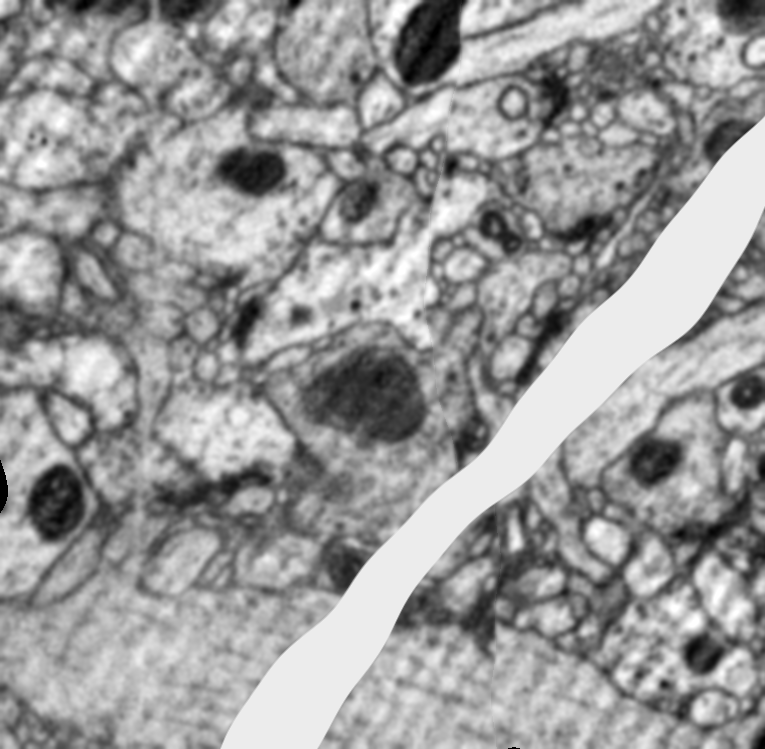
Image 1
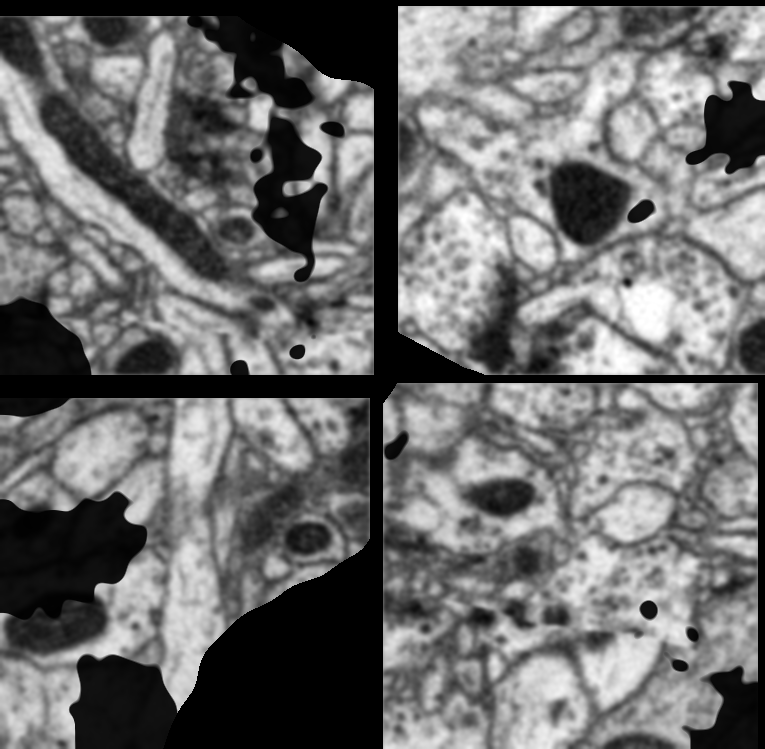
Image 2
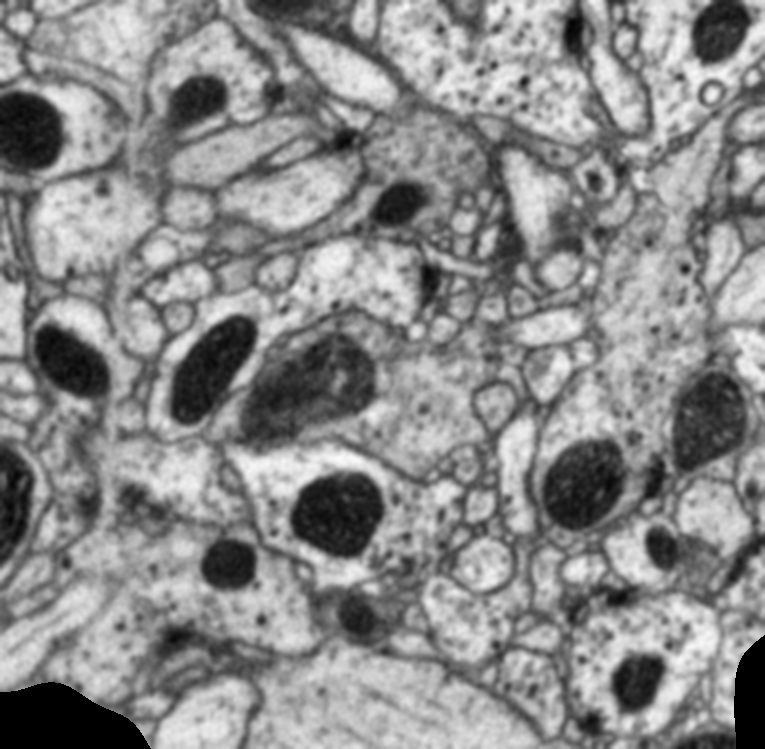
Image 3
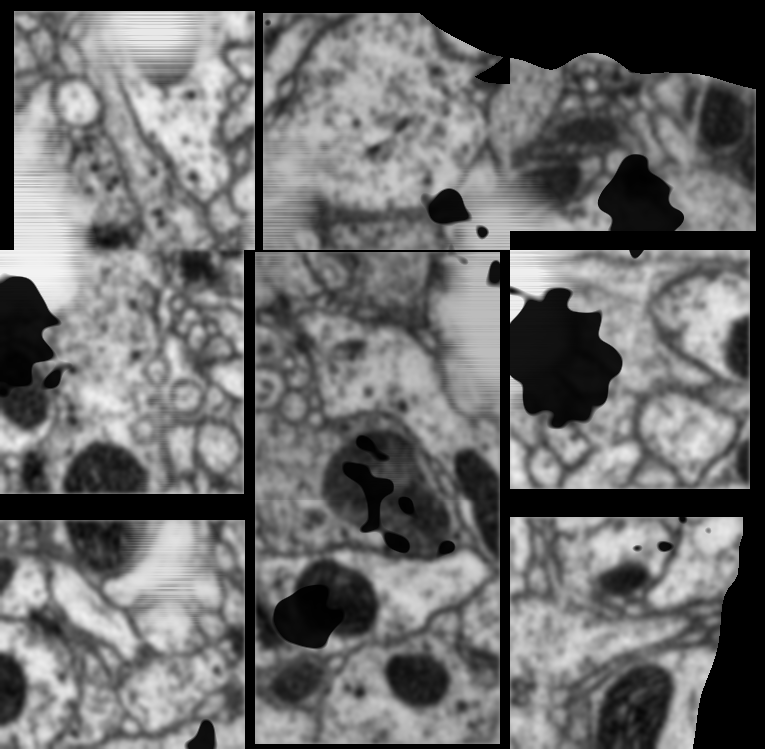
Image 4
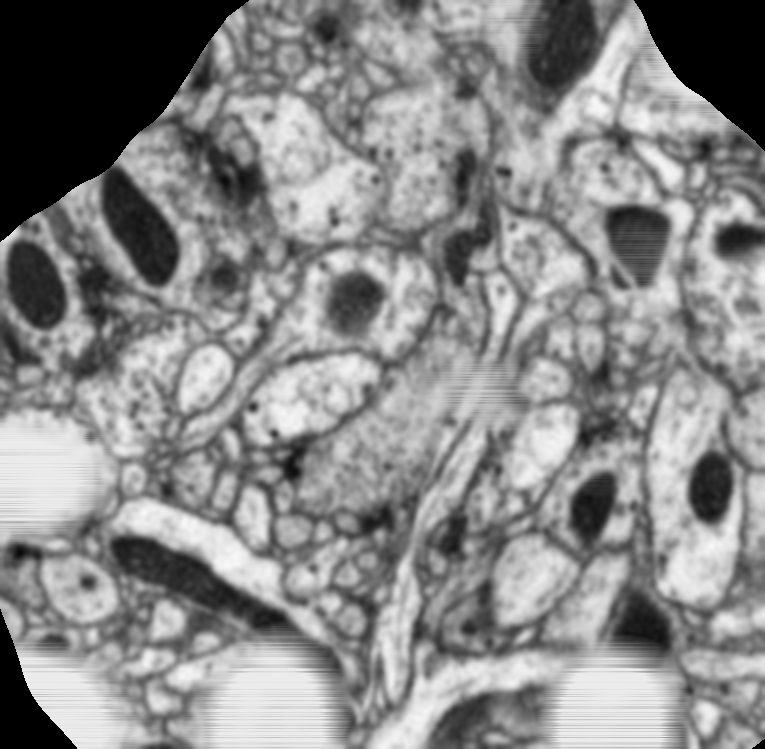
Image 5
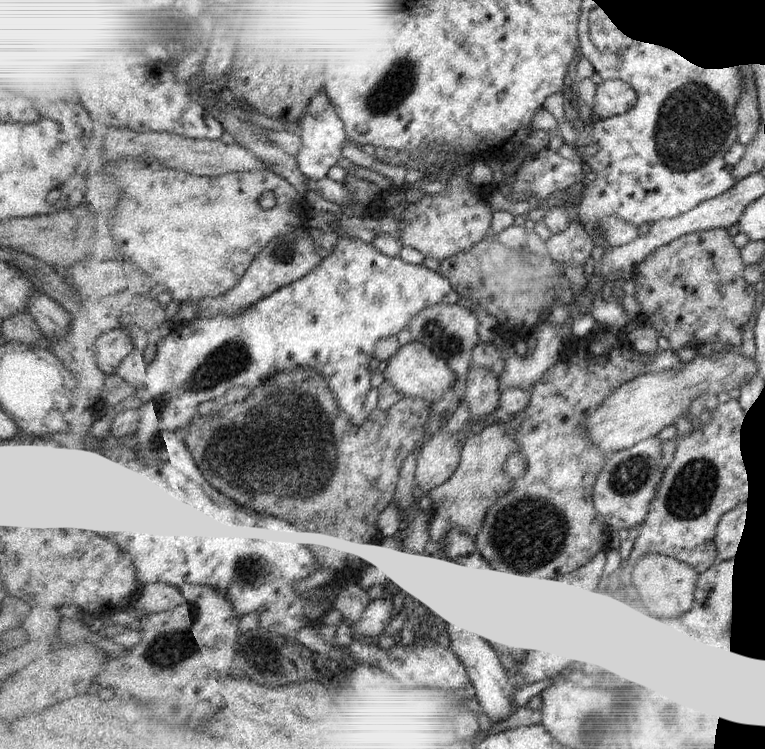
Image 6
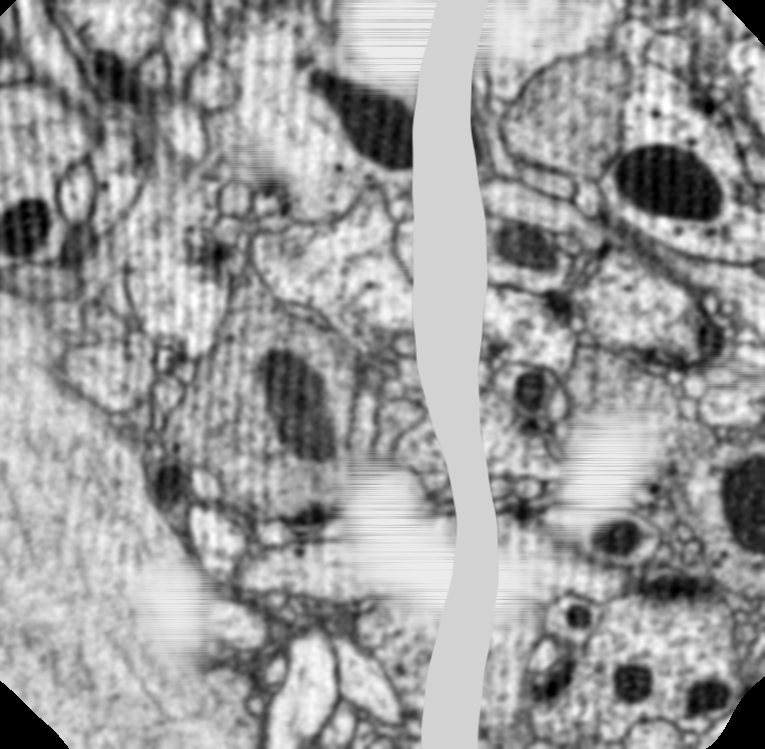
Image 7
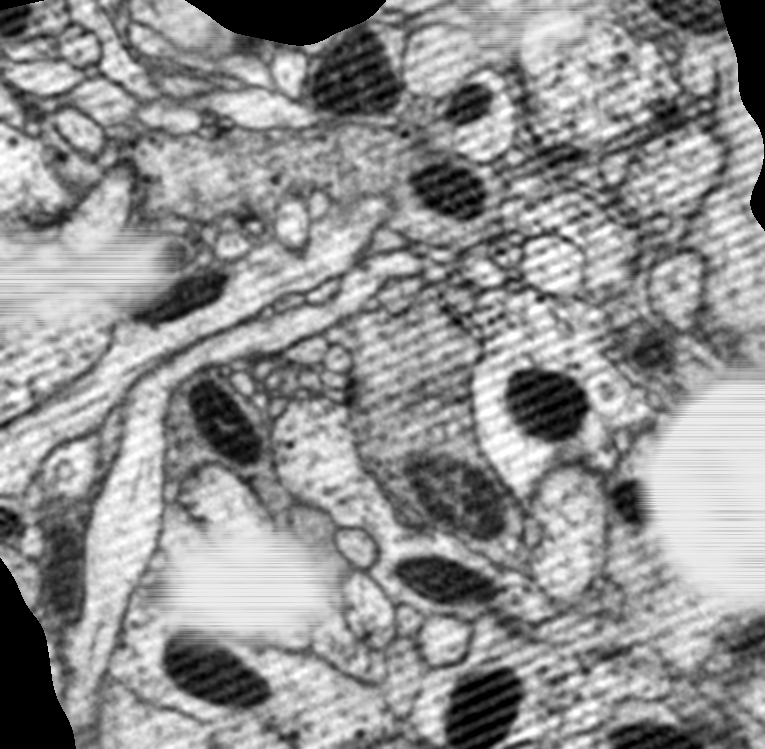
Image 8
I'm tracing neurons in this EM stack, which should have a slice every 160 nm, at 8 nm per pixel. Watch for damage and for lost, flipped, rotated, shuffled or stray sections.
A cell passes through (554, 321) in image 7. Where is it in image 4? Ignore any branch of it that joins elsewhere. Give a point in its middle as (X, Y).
(362, 366)

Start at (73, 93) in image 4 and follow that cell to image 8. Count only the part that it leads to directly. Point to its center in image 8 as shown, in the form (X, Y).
(88, 136)

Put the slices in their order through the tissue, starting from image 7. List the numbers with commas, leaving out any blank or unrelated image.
7, 1, 6, 4, 3, 8, 2, 5

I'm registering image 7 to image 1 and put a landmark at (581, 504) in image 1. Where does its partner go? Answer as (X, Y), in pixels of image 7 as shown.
(344, 598)

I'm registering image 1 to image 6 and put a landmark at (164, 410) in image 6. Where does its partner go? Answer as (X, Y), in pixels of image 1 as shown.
(243, 386)

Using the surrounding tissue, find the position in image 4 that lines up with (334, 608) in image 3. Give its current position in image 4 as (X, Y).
(300, 694)

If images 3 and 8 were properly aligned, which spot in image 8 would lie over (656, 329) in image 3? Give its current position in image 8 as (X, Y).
(277, 164)

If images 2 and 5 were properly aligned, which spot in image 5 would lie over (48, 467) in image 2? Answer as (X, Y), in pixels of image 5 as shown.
(560, 504)

